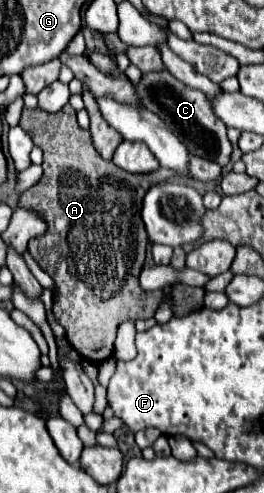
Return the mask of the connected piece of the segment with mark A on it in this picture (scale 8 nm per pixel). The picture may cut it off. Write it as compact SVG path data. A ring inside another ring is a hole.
M70 105L60 109L58 113L46 113L40 109L26 109L20 117L20 127L28 131L34 145L42 149L44 153L44 175L40 183L22 193L18 197L18 207L36 211L48 225L46 233L34 239L34 249L30 249L32 257L42 265L42 269L52 277L56 295L54 295L54 317L64 327L68 343L84 357L90 359L92 365L100 367L104 359L112 357L114 351L114 339L118 333L118 327L124 321L138 321L154 317L160 303L170 303L174 317L184 317L196 309L202 309L204 301L204 289L202 287L178 287L172 289L172 293L164 295L164 291L152 291L146 293L140 289L138 277L146 259L146 247L148 247L148 235L144 231L144 221L140 219L140 207L146 191L162 183L170 177L174 177L174 171L158 169L154 173L144 175L132 175L116 167L114 163L104 161L96 149L92 147L90 131L84 131L76 123L76 113Z

